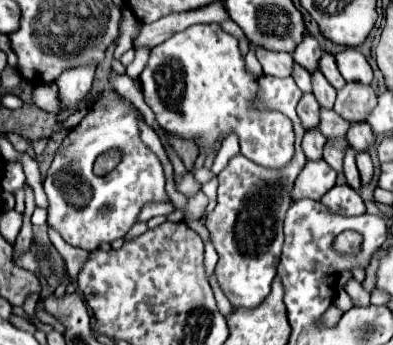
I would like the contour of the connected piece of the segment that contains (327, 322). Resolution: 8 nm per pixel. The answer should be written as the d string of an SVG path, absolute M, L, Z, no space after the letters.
M329 307L321 317L321 323L325 325L325 327L333 327L333 325L337 325L337 321L341 319L341 315L343 315L343 311L341 309L337 309L337 307Z

